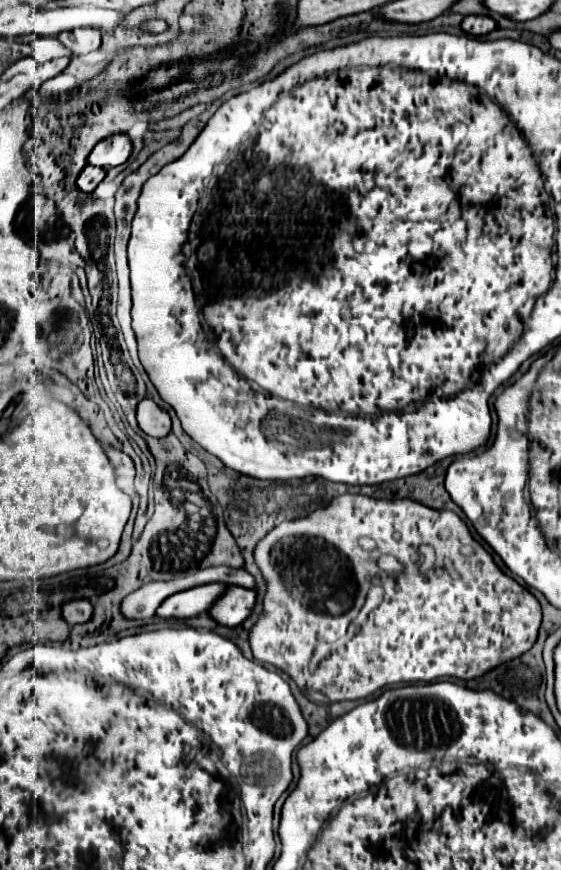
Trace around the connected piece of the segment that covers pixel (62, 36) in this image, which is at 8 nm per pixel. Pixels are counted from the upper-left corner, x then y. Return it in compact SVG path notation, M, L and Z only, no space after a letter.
M76 28L72 32L60 32L58 40L70 50L72 56L84 56L98 50L100 32L94 28Z

